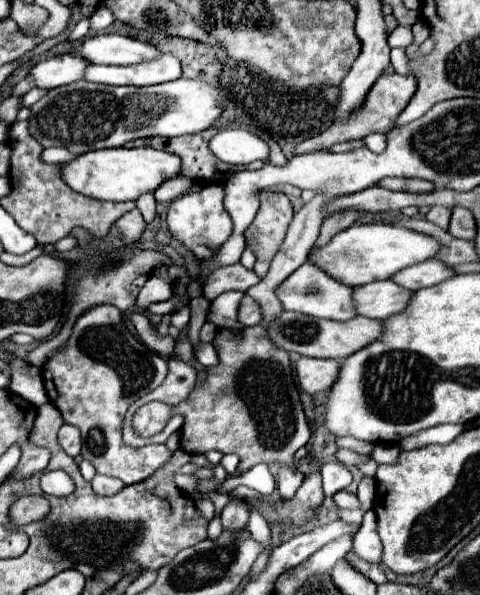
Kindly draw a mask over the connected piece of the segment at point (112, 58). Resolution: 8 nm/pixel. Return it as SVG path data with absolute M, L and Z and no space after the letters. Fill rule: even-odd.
M111 33L89 37L83 45L73 49L73 53L99 65L137 65L159 57L159 53L163 51L147 41Z

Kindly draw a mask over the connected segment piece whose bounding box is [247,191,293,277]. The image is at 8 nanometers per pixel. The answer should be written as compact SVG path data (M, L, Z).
M261 191L261 207L255 221L247 229L247 245L255 251L255 273L263 277L273 261L287 227L293 219L293 207L285 193Z

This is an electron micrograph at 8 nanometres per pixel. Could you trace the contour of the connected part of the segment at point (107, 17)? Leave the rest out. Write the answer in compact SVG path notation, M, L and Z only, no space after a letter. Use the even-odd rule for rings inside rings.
M99 9L99 11L91 17L91 31L93 31L93 33L103 31L103 29L107 29L111 23L113 23L111 11L109 11L109 9Z

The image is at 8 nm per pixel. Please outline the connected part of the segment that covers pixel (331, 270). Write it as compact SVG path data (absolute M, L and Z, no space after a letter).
M369 223L351 225L349 229L337 233L325 247L315 249L311 261L319 265L325 273L329 273L333 279L343 281L351 287L359 287L377 279L391 279L397 271L409 265L433 259L439 253L439 247L439 241L431 235L385 223Z

